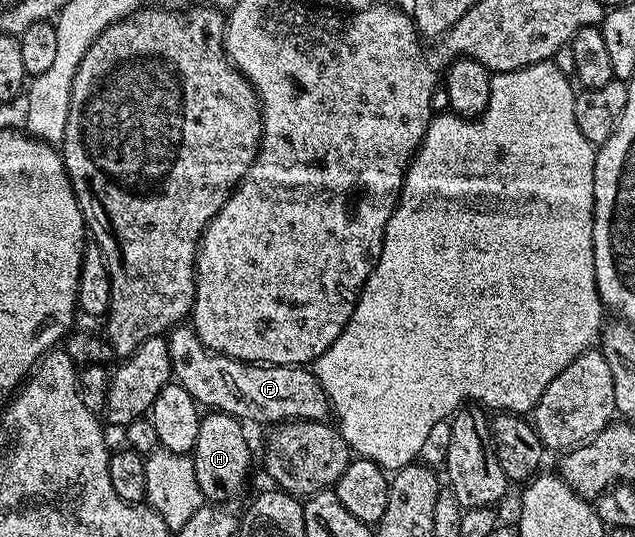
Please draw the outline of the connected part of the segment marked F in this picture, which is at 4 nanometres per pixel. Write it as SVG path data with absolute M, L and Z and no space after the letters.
M190 324L176 325L166 334L169 347L169 359L171 360L171 376L200 406L216 413L228 413L239 418L244 423L256 421L259 425L274 426L276 423L286 422L288 419L301 421L320 421L328 416L329 398L327 392L321 387L321 383L315 378L310 368L301 365L269 365L254 361L238 361L232 357L226 357L213 352L195 334Z

